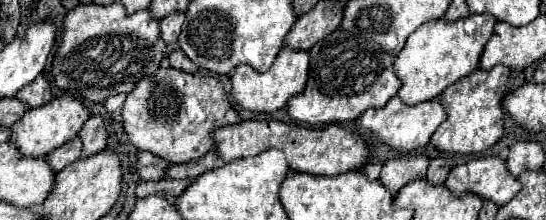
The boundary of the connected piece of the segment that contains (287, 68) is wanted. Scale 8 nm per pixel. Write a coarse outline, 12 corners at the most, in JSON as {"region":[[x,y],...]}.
{"region":[[282,48],[266,72],[240,64],[232,98],[276,112],[302,92],[308,52]]}

